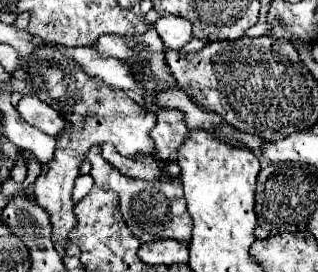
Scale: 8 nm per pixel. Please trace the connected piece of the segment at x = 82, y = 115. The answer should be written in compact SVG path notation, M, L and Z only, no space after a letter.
M52 48L36 50L26 66L32 84L38 88L38 98L58 110L72 124L62 132L62 138L56 144L54 160L42 166L42 174L34 184L34 200L38 202L38 206L42 206L42 210L46 210L46 214L50 214L52 238L56 244L66 240L70 230L74 228L72 186L78 176L78 164L86 158L86 152L94 144L112 142L126 158L146 154L158 160L154 140L150 138L150 130L154 128L156 118L154 112L148 112L138 106L126 92L104 86L102 80L84 74L72 60L66 60Z

